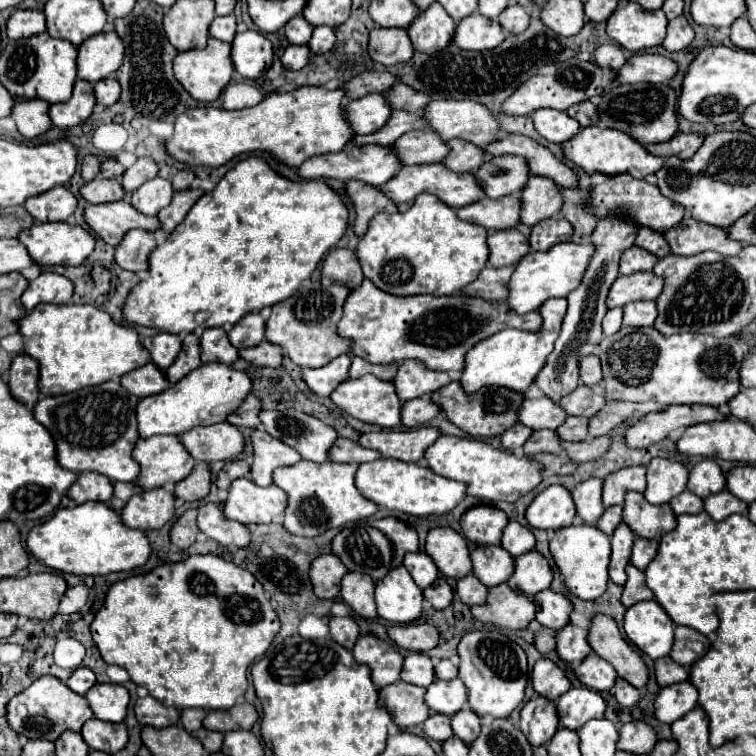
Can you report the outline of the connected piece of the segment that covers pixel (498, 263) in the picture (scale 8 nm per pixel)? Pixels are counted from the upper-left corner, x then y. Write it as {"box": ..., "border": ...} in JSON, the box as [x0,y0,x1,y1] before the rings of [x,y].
{"box":[488,228,530,268],"border":[[[512,228],[512,230],[490,232],[488,248],[490,248],[488,264],[494,268],[502,268],[502,266],[514,266],[524,254],[528,254],[530,244],[528,238],[518,228]]]}

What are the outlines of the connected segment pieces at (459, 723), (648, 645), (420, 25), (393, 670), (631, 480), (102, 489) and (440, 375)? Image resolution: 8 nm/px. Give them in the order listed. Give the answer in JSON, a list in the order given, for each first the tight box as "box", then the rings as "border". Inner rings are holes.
[{"box":[452,706,480,744],"border":[[[464,706],[464,710],[460,710],[452,716],[452,728],[454,728],[454,736],[458,736],[462,742],[470,744],[480,734],[480,716],[474,710],[470,710],[468,706]]]},{"box":[624,600,674,660],"border":[[[644,600],[628,608],[624,614],[624,632],[652,660],[670,654],[674,622],[656,600]]]},{"box":[408,2,456,54],"border":[[[434,2],[428,10],[420,12],[420,16],[408,28],[414,50],[424,54],[436,54],[444,50],[452,42],[454,32],[456,22],[438,2]]]},{"box":[352,634,404,688],"border":[[[364,634],[358,638],[352,652],[354,652],[356,662],[368,664],[372,668],[372,682],[378,688],[384,688],[400,680],[404,658],[386,640],[374,634]]]},{"box":[602,466,646,508],"border":[[[646,466],[622,468],[604,478],[604,490],[602,490],[604,506],[606,508],[610,508],[614,504],[622,506],[626,492],[630,492],[630,490],[644,492],[644,486],[646,486]]]},{"box":[68,472,112,504],"border":[[[84,472],[70,486],[68,496],[74,504],[84,504],[84,502],[90,502],[90,500],[108,504],[110,498],[112,498],[112,482],[102,474]]]},{"box":[392,360,452,402],"border":[[[404,360],[398,366],[396,378],[392,378],[396,394],[402,402],[420,398],[424,394],[432,394],[434,390],[446,386],[448,382],[452,382],[452,378],[446,372],[428,370],[418,360]],[[408,392],[412,392],[412,394],[408,394]]]}]

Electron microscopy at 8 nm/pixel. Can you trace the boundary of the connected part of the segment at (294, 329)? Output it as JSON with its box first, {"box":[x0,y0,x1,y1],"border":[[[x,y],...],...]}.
{"box":[266,284,350,368],"border":[[[310,284],[302,286],[292,298],[272,306],[266,322],[266,340],[280,346],[282,352],[302,368],[320,368],[340,354],[350,354],[350,342],[336,334],[342,318],[342,306],[350,290],[338,284]]]}

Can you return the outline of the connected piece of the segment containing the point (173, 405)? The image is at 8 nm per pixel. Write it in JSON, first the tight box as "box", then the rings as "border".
{"box":[136,364,252,438],"border":[[[202,364],[168,390],[154,396],[146,396],[138,402],[136,406],[138,434],[140,438],[150,438],[154,434],[180,436],[196,426],[224,422],[226,416],[232,414],[248,396],[250,388],[252,382],[244,372],[238,372],[224,364]]]}

